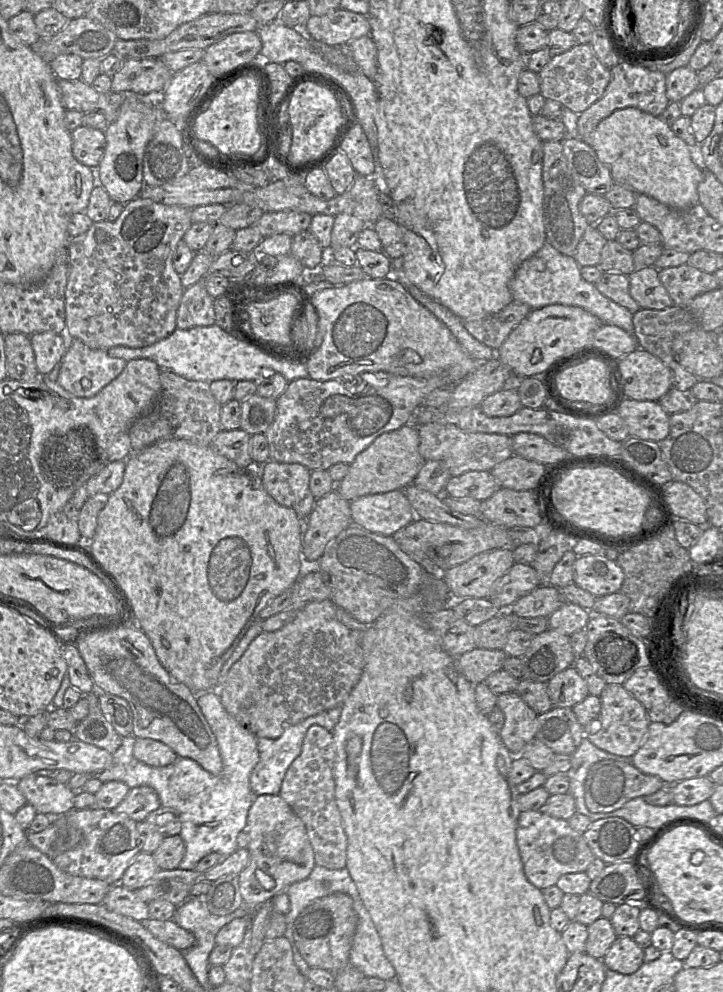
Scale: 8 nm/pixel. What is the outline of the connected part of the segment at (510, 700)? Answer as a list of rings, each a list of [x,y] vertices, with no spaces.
[[[515,692],[497,695],[496,706],[505,716],[500,739],[513,756],[518,756],[523,747],[535,738],[538,714]]]

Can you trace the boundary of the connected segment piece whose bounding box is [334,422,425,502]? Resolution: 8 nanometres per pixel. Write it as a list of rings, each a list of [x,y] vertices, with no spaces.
[[[412,422],[397,430],[383,433],[356,456],[346,476],[335,485],[334,490],[349,502],[365,495],[404,490],[413,483],[425,462],[420,455],[419,444],[418,426]]]

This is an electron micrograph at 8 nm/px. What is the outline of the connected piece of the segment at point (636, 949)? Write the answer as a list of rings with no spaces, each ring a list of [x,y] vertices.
[[[617,937],[604,956],[603,963],[608,970],[633,974],[644,963],[644,949],[632,937]]]

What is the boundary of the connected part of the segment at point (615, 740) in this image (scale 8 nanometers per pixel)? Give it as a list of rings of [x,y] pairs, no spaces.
[[[606,684],[599,698],[601,700],[600,714],[583,727],[584,738],[610,754],[632,757],[643,743],[649,727],[647,710],[619,684]]]

